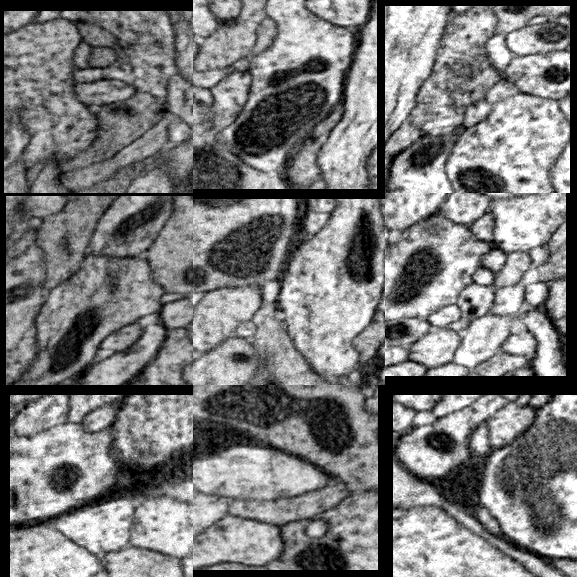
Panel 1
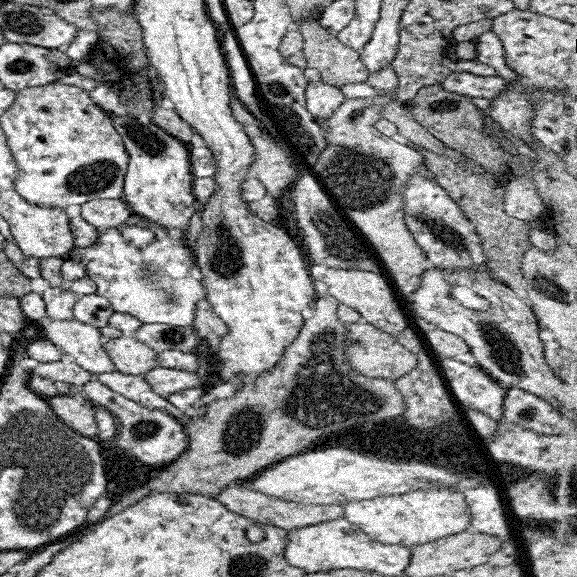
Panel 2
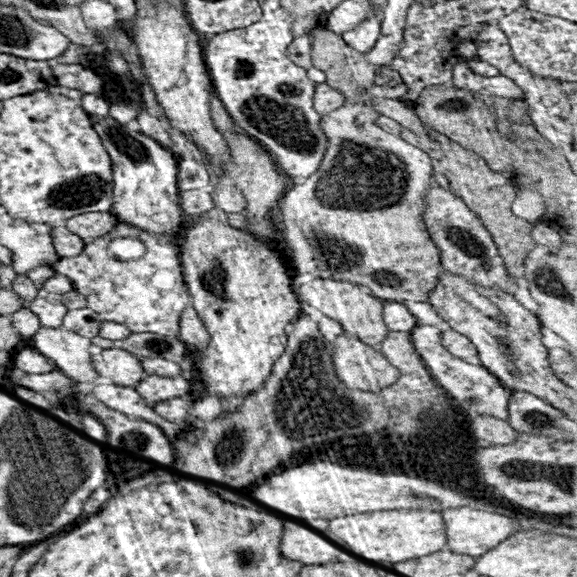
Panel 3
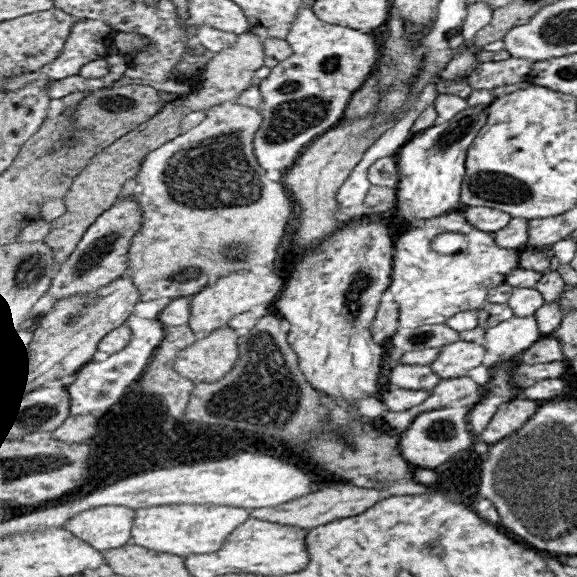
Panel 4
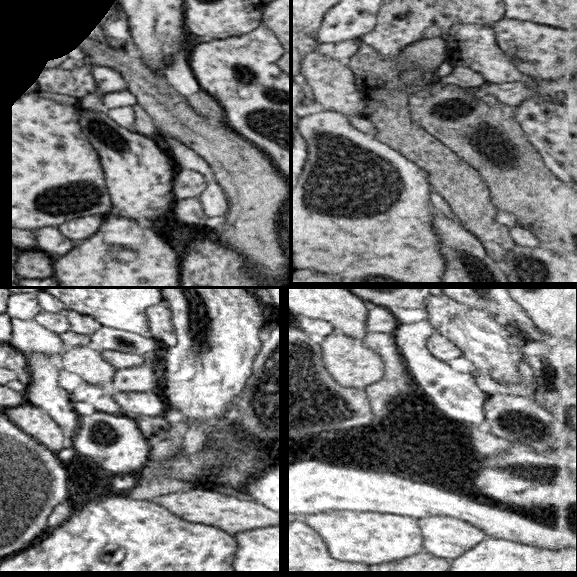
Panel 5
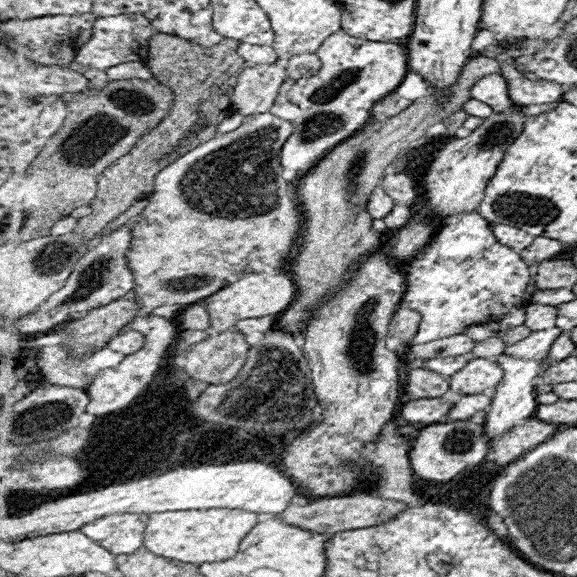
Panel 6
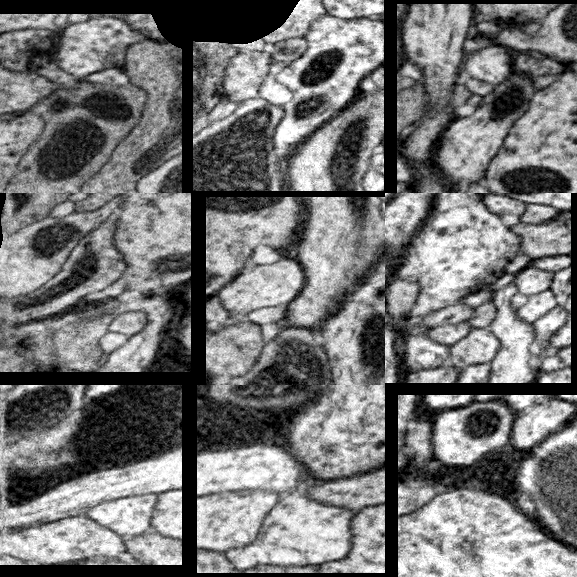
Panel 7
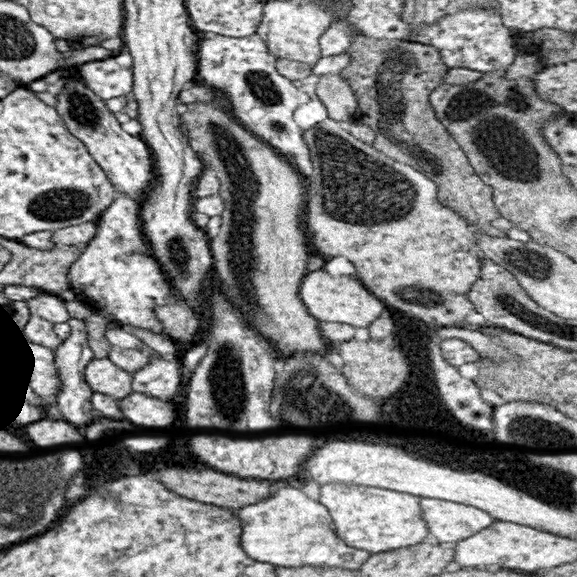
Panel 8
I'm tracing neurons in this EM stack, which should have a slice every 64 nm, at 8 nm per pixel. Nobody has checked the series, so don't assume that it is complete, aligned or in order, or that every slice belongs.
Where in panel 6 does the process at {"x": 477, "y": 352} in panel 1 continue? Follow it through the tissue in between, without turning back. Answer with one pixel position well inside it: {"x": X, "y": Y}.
{"x": 537, "y": 347}

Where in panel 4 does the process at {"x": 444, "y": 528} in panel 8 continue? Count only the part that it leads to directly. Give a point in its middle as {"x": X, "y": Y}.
{"x": 106, "y": 528}

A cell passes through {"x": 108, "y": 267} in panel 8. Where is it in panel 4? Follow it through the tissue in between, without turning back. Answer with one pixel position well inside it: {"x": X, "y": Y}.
{"x": 429, "y": 288}

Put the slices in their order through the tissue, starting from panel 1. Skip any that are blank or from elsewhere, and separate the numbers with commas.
1, 2, 3, 4, 5, 6, 7, 8

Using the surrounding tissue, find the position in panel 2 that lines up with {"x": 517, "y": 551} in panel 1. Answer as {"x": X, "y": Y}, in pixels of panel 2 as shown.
{"x": 70, "y": 539}

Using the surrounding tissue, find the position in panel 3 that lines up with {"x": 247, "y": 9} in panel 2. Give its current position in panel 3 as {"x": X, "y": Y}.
{"x": 257, "y": 8}

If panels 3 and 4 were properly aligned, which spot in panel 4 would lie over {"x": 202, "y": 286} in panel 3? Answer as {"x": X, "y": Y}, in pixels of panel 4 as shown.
{"x": 372, "y": 280}

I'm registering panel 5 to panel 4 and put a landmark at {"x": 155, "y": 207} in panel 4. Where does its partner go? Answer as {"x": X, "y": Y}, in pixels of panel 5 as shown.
{"x": 408, "y": 213}

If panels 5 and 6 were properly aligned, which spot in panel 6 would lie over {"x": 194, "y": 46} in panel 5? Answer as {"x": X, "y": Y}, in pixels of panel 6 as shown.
{"x": 403, "y": 49}

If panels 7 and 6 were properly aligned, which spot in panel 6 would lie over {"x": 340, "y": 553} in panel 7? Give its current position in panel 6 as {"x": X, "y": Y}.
{"x": 321, "y": 576}

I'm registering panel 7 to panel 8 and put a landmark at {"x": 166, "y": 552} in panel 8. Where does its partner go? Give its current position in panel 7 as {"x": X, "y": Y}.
{"x": 441, "y": 563}

